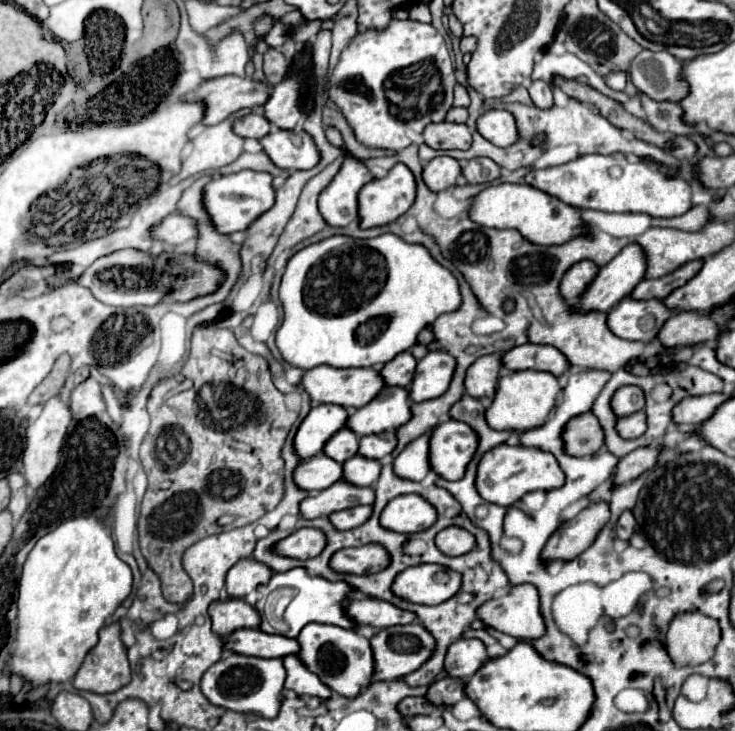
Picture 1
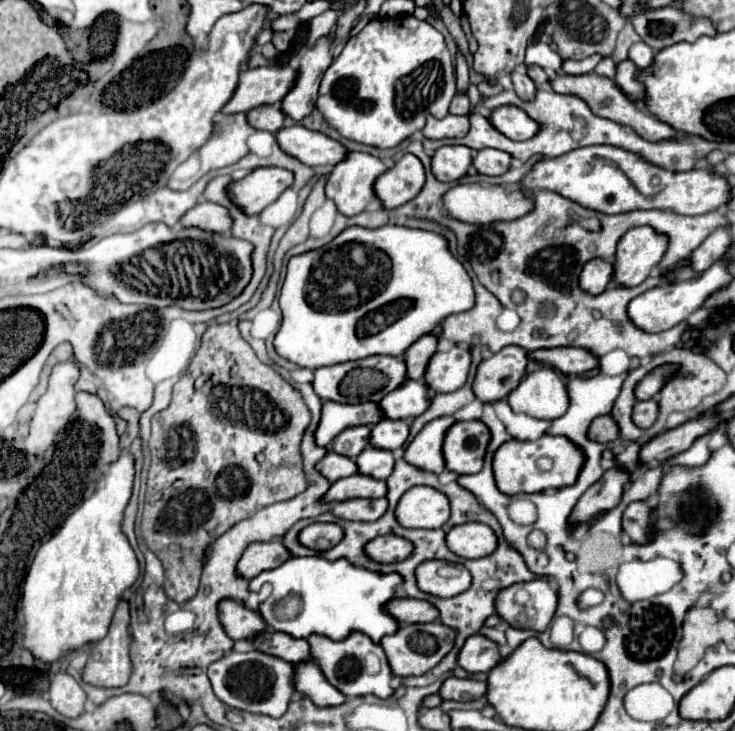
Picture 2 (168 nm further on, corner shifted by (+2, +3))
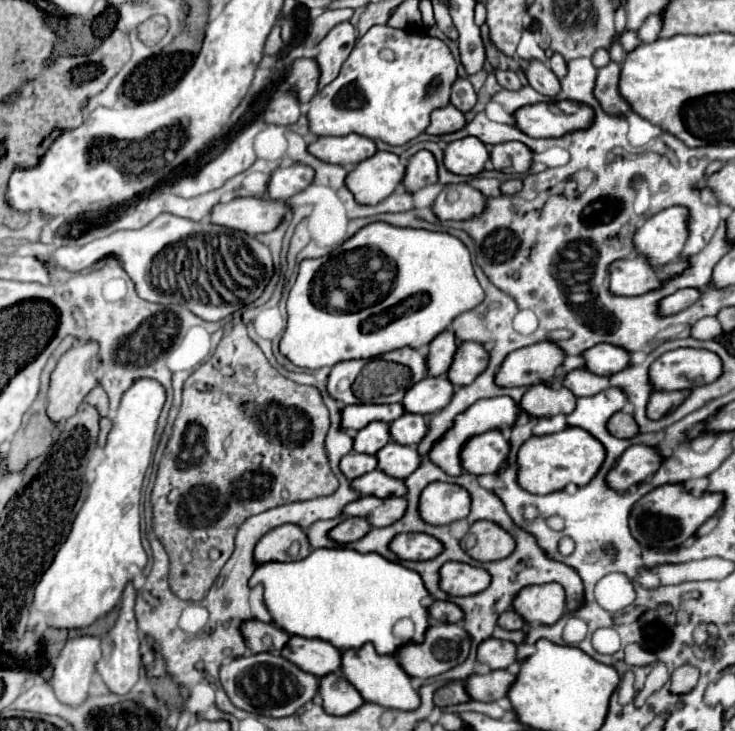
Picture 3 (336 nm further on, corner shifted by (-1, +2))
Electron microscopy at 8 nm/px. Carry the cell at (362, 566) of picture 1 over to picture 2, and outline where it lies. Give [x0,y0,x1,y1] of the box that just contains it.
[365,534,413,564]

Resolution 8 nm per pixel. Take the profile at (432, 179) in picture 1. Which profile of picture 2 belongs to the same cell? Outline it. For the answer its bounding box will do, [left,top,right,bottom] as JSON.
[431,146,473,182]

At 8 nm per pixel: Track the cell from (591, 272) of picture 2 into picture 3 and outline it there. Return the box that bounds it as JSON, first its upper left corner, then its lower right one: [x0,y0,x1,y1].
[608,255,686,295]

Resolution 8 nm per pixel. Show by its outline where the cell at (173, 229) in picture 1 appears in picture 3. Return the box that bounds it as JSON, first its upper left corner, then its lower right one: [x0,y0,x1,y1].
[208,197,288,235]

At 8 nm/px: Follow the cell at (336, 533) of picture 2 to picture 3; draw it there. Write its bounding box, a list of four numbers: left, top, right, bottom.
[328,517,370,545]

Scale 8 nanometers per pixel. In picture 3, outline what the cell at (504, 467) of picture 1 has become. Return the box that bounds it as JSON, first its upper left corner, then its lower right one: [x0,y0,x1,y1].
[516,427,604,495]

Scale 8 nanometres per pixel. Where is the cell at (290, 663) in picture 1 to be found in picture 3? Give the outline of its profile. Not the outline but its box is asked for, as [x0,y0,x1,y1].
[318,673,364,715]

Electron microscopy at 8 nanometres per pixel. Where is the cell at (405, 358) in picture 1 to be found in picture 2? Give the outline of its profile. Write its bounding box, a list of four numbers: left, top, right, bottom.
[405,334,437,380]

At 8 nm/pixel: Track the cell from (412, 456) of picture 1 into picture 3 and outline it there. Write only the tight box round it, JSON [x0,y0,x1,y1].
[428,397,520,475]

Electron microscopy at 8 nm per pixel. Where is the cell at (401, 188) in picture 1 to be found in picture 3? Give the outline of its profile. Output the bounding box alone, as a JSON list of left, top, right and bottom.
[402,151,438,193]

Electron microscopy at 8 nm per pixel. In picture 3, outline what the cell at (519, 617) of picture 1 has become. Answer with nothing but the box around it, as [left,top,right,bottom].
[512,583,564,625]

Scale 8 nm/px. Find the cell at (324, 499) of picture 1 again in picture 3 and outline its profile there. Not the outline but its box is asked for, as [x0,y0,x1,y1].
[352,469,406,499]

